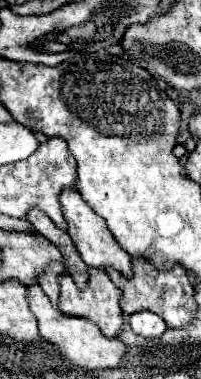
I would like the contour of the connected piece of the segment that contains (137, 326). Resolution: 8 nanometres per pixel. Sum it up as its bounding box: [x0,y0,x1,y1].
[129,312,167,338]

